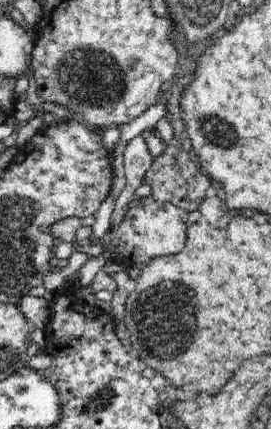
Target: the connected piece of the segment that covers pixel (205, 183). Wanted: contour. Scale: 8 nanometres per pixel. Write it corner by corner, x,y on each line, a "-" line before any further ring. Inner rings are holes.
168,146
164,155
152,160
153,164
148,168
143,180
144,183
150,184
151,197
158,203
171,203
189,212
198,211
202,200
212,193
213,188
208,175
202,168
198,168
190,157
191,155
180,146

